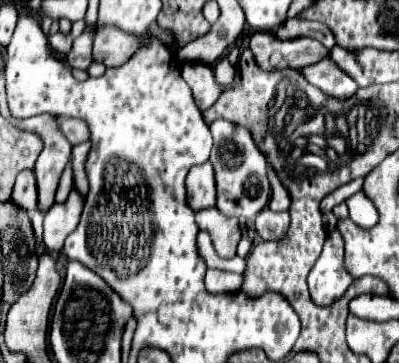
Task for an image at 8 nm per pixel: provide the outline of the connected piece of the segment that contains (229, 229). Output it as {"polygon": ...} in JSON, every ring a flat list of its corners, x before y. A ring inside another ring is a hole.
{"polygon":[[217,207,203,209,197,213,199,229,209,231,215,251,219,257,233,257,237,243,241,239,241,227,237,217,227,217,217,211]]}

